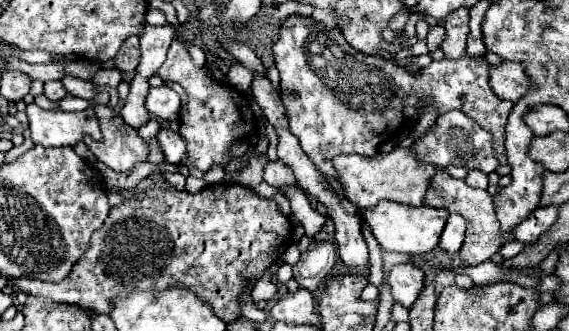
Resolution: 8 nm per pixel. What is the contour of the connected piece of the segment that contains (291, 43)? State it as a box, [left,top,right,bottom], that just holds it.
[274,16,514,180]

